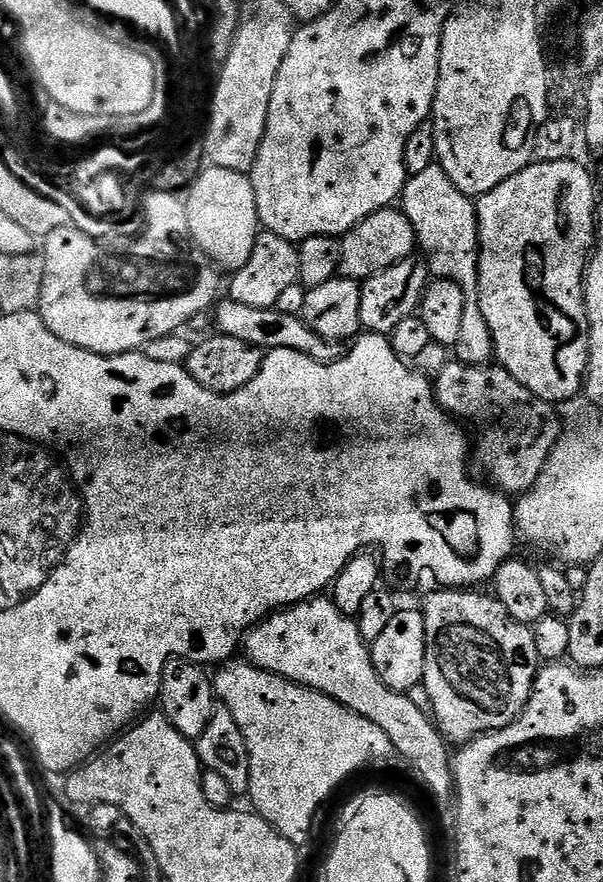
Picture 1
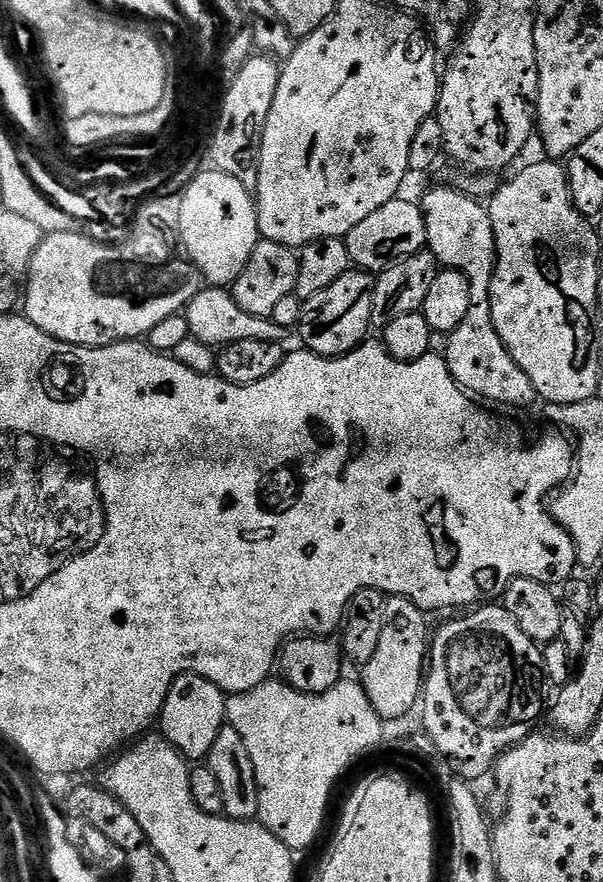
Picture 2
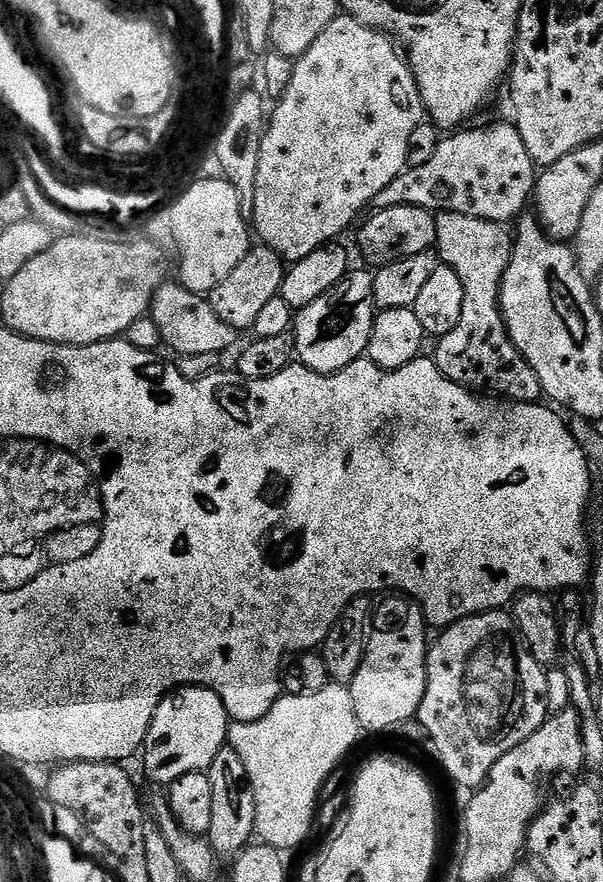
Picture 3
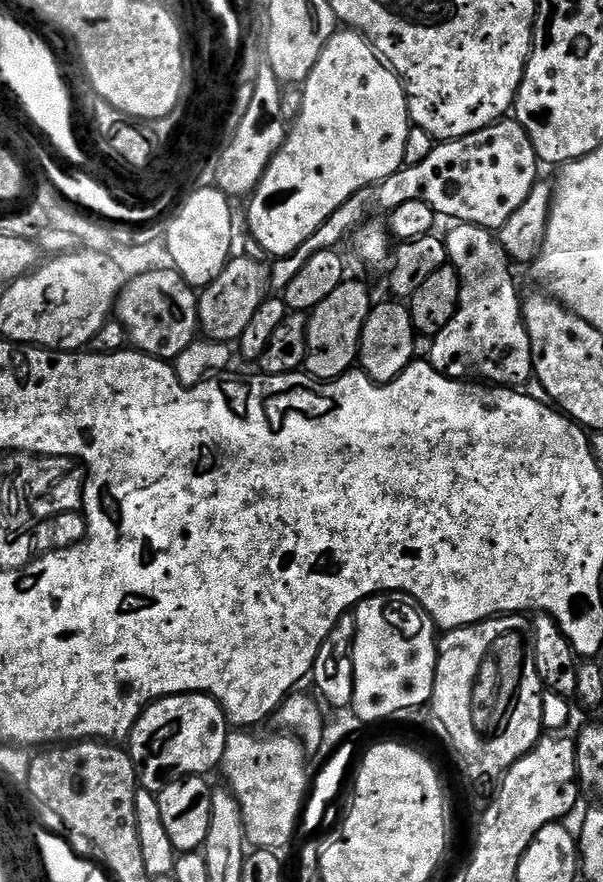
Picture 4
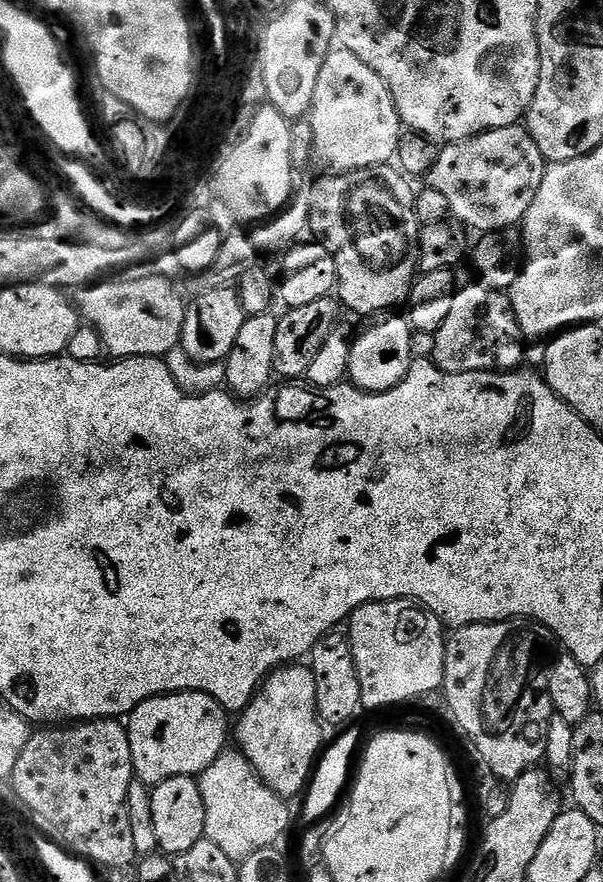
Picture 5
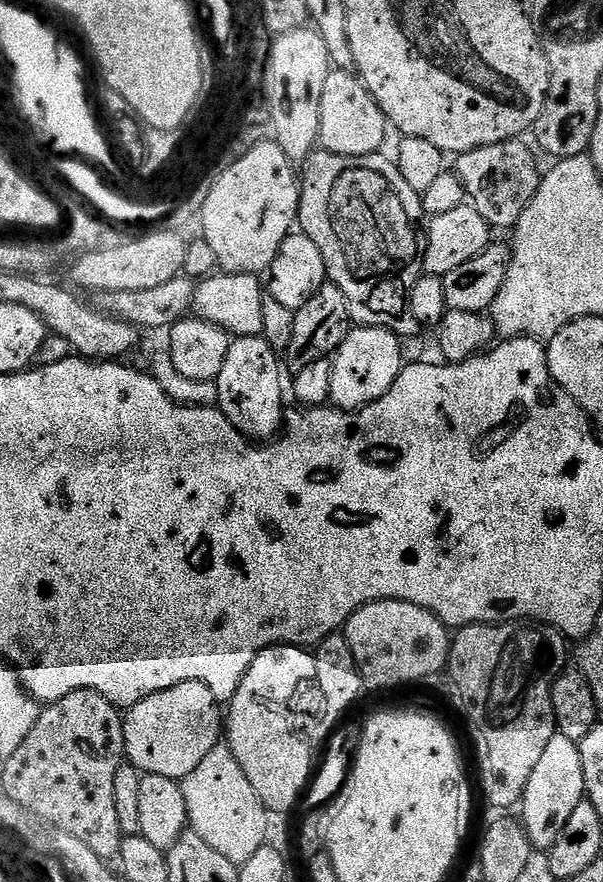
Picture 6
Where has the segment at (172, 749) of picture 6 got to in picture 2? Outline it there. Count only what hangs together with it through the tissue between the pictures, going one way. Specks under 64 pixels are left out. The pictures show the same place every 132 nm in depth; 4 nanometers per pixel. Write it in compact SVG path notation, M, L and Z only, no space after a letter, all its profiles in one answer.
M185 672L173 682L166 694L164 709L158 717L158 728L164 739L169 740L181 756L192 762L203 761L210 746L214 746L214 738L218 738L225 726L226 693L219 686L195 672Z

